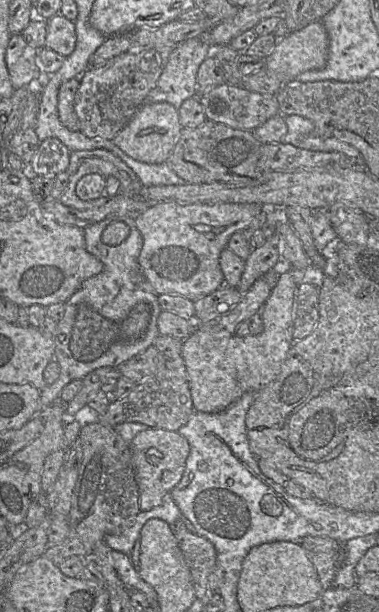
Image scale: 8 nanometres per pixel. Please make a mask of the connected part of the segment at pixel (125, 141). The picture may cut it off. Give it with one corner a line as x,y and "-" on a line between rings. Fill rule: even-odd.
144,102
129,122
116,134
113,142
131,158
148,164
166,162
181,131
178,109
168,102

